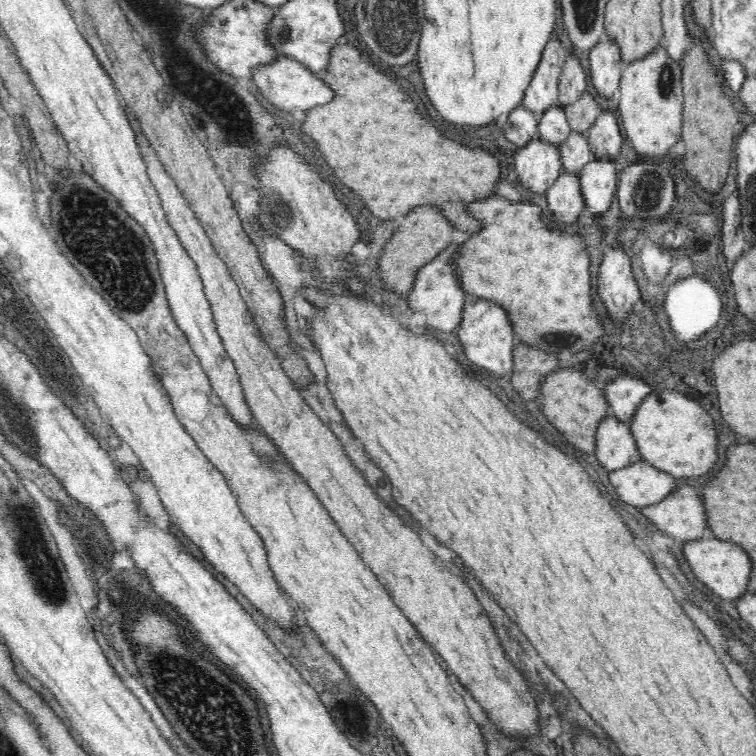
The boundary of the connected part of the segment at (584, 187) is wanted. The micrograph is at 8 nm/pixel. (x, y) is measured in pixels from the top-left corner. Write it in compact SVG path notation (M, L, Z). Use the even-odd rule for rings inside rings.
M596 160L588 162L579 172L580 192L584 195L584 209L582 214L586 220L590 212L594 218L598 212L608 210L610 201L616 194L618 182L618 167L616 161Z

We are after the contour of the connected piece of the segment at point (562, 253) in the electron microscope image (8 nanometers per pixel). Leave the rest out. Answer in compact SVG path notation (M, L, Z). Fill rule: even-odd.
M486 198L486 200L482 200L482 201L473 201L472 204L466 205L465 208L467 208L470 215L485 222L485 227L480 232L476 232L478 233L478 236L476 236L474 240L470 240L470 242L466 242L466 246L463 246L463 244L462 246L460 246L460 250L458 250L458 254L456 254L456 257L460 257L460 264L455 264L455 258L454 258L453 266L455 266L455 272L457 272L457 280L459 280L459 286L461 290L464 290L465 295L468 295L470 299L488 300L490 303L500 304L501 307L504 307L505 312L507 312L509 322L513 324L513 334L516 335L516 338L518 338L519 343L532 345L532 347L534 348L537 348L537 349L540 349L549 353L560 353L560 352L563 352L563 350L566 350L573 354L578 351L590 350L590 348L593 348L593 346L597 342L600 342L600 340L604 338L604 332L606 332L606 322L604 322L604 315L600 315L600 309L598 307L594 307L593 305L592 258L590 257L590 251L588 251L588 244L586 243L586 238L584 237L584 235L582 235L581 233L561 230L561 228L560 229L552 228L550 225L546 223L546 220L544 220L544 216L541 215L541 208L532 202L516 203L509 200L504 200L504 198Z

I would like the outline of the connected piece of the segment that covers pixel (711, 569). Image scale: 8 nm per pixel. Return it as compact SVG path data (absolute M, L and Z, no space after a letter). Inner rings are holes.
M710 536L686 542L684 552L686 552L688 562L694 568L694 574L704 582L702 587L714 590L718 594L717 600L738 600L746 592L751 591L748 582L752 563L750 563L748 554L745 554L744 550L737 546L736 543L720 540L716 536Z

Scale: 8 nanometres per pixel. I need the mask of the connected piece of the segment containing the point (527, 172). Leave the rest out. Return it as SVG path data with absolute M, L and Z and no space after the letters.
M534 135L517 152L515 170L522 176L522 184L534 192L546 192L555 183L562 171L560 146L541 142Z

